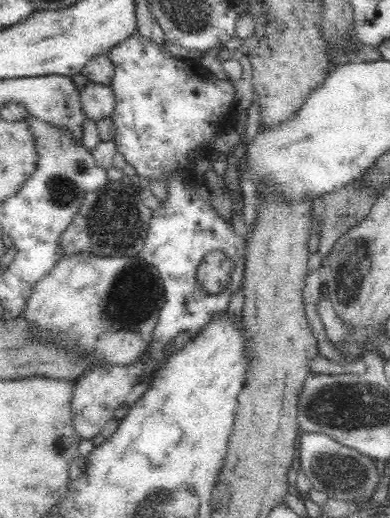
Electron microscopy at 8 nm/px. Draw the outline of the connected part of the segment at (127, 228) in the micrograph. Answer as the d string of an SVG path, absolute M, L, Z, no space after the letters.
M110 180L88 192L73 222L62 232L57 245L58 256L91 254L99 257L142 258L153 210L143 203L137 189L123 181Z

